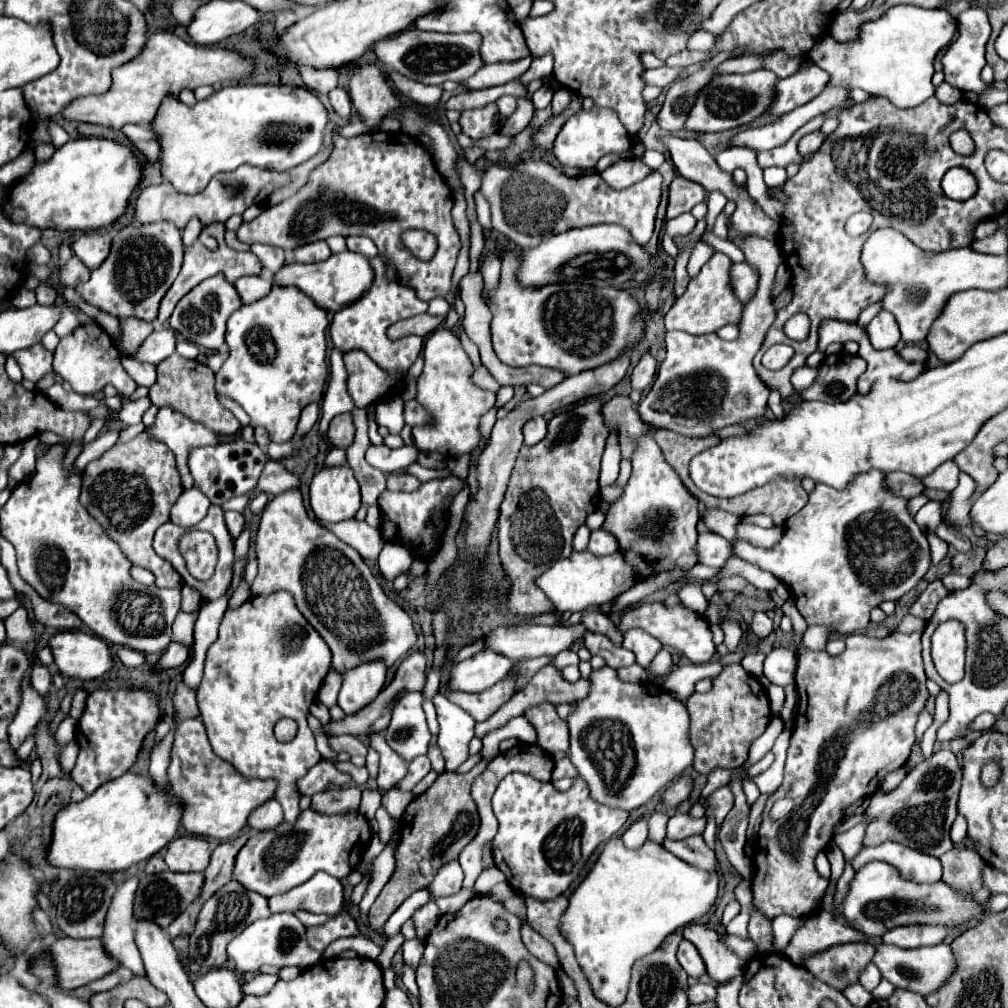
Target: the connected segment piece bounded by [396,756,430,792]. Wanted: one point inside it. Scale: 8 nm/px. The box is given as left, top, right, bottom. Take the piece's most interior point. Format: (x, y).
(417, 769)

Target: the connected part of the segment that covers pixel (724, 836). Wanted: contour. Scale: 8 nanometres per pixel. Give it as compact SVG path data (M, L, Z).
M732 776L728 782L732 794L734 794L734 806L728 812L728 816L722 822L722 828L718 828L718 840L722 842L722 848L730 860L730 864L744 876L752 878L752 862L744 858L744 844L746 844L746 826L748 826L748 814L750 804L746 802L746 796L742 792L740 776Z

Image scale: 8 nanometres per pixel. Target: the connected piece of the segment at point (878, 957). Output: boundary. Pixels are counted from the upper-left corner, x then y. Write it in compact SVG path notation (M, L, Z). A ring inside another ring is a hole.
M944 942L938 946L926 946L926 948L916 948L916 950L904 950L890 944L878 944L872 962L878 966L882 978L892 982L896 988L912 990L922 996L938 990L944 984L944 980L948 980L950 972L954 970L950 946Z

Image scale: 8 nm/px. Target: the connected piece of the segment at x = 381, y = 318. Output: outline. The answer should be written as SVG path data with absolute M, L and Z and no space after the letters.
M380 256L372 258L370 266L374 272L370 290L364 296L360 296L354 304L348 304L338 314L334 314L334 320L328 328L328 332L330 332L334 346L340 348L342 352L348 352L352 348L364 350L378 364L380 370L384 370L390 376L396 376L398 372L406 372L414 364L414 360L420 356L424 340L420 336L404 336L400 340L390 340L386 330L402 318L410 318L420 312L426 312L428 304L416 296L414 288L400 284L398 280L388 280L386 266L382 264Z

